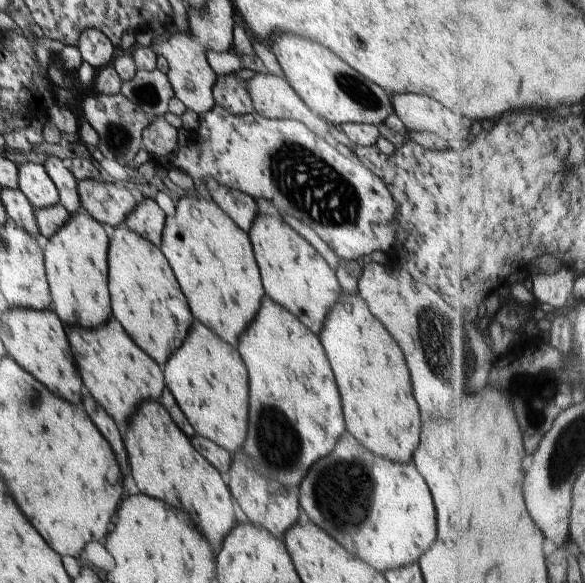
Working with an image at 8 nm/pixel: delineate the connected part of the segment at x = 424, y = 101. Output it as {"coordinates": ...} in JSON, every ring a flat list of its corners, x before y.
{"coordinates":[[405,93,390,98,394,113,409,132,434,133,445,141,465,141,473,133,475,121,467,113,455,113,432,97]]}

